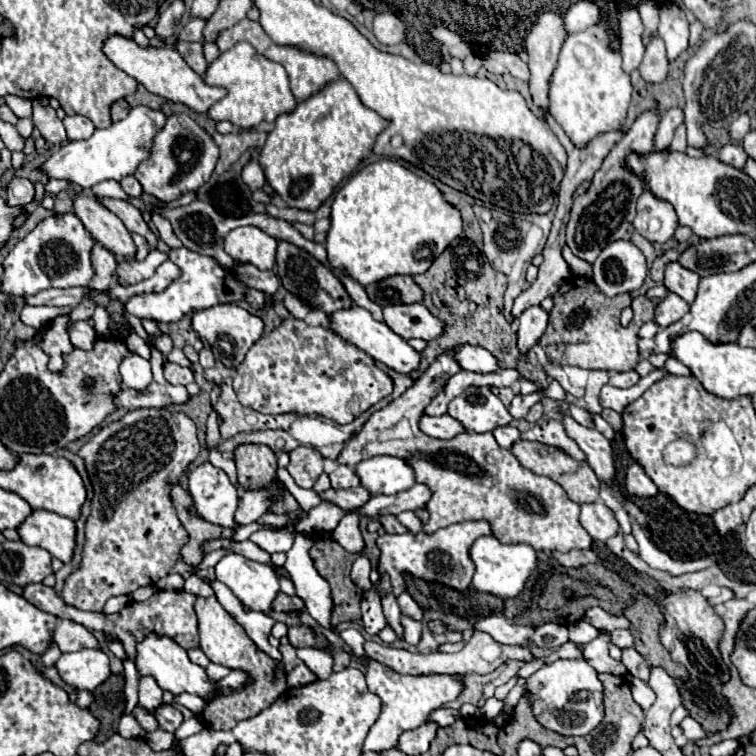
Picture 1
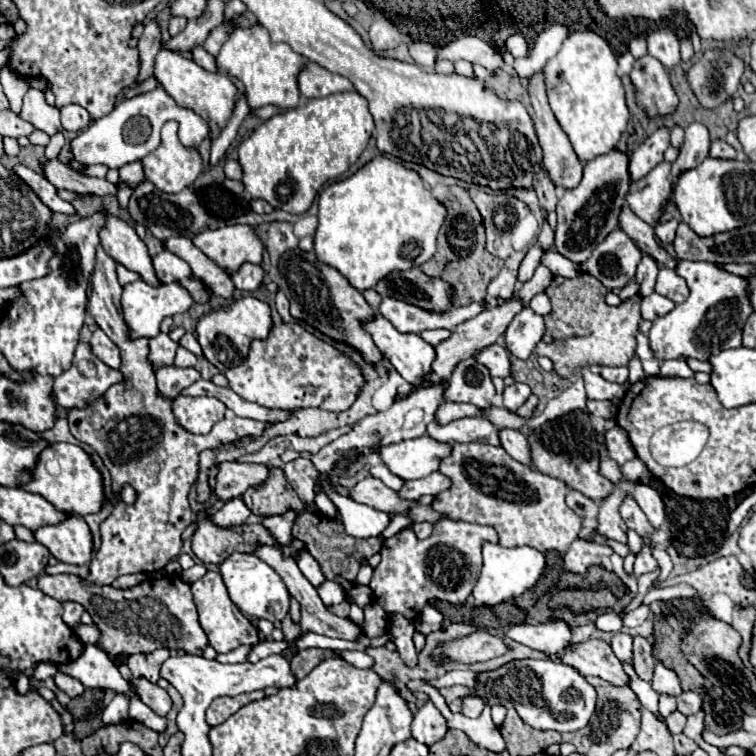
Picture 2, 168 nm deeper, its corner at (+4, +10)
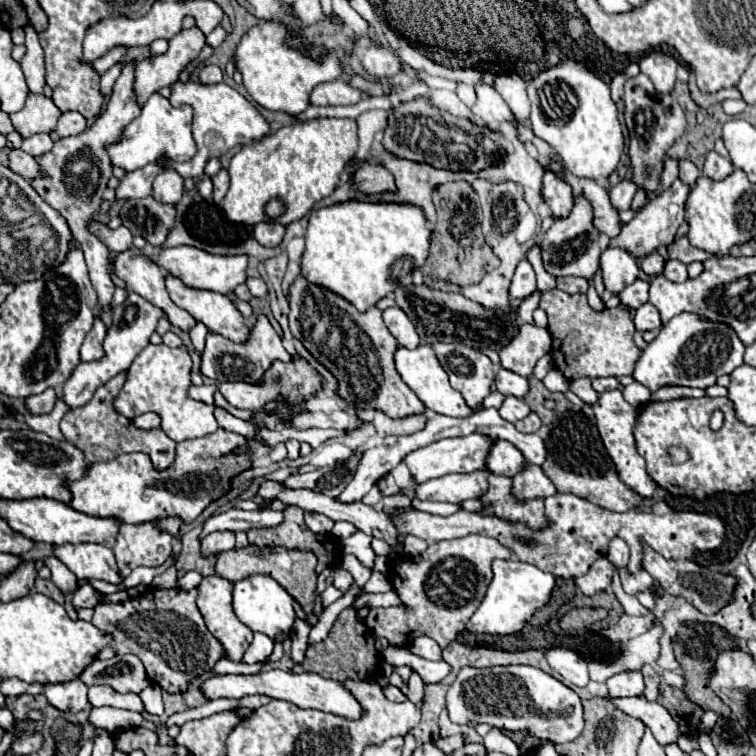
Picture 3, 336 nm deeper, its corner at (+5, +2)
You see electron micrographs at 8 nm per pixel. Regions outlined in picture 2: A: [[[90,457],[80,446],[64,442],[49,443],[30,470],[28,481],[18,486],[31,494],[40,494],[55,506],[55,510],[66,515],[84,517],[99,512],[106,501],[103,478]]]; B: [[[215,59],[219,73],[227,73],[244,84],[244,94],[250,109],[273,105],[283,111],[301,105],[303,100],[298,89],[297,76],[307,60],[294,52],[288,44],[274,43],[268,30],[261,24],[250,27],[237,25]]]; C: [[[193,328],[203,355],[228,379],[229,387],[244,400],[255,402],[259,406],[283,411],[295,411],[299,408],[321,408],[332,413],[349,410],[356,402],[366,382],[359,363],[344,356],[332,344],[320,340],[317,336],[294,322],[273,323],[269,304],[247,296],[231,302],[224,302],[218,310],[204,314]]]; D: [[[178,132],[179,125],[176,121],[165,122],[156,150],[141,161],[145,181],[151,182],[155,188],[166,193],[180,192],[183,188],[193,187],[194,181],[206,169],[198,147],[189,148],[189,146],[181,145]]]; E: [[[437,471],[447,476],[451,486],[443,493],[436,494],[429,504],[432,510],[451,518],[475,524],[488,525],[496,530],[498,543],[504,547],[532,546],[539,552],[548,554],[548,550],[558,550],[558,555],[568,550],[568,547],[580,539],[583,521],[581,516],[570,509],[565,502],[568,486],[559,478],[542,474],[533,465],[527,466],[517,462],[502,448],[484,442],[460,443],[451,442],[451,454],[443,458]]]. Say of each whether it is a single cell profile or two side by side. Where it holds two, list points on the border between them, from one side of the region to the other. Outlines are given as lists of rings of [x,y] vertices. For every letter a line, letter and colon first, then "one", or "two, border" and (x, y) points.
A: one
B: one
C: two, border (274, 324), (265, 337), (256, 338), (249, 345), (246, 356), (238, 365), (223, 372)
D: one
E: one

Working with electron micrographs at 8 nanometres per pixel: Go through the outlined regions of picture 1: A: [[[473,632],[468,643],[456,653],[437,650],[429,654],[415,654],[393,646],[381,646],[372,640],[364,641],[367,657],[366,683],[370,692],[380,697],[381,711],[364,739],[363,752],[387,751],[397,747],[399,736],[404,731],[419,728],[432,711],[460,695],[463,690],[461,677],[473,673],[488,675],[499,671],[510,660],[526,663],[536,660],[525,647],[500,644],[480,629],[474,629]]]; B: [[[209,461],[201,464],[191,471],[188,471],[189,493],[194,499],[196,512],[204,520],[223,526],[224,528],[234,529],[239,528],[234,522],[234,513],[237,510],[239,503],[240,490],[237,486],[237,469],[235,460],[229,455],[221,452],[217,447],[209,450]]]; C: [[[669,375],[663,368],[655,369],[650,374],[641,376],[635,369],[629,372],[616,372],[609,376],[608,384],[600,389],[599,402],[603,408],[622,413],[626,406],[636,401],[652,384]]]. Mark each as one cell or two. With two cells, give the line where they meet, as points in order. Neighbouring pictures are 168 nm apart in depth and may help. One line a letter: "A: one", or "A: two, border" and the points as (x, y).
A: two, border (367, 659), (374, 659), (401, 674), (456, 674), (461, 676)
B: two, border (208, 461), (219, 467), (236, 485)
C: two, border (640, 377), (629, 387), (616, 387), (608, 384)

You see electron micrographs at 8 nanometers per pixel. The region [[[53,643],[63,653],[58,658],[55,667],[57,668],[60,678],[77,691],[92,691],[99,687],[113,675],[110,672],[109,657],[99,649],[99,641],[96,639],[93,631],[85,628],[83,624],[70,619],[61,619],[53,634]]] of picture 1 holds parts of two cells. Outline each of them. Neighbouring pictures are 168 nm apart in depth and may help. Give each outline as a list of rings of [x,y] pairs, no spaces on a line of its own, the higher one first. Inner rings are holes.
[[[70,619],[59,620],[54,630],[53,643],[63,653],[77,652],[82,648],[99,648],[99,641],[93,631]]]
[[[82,648],[77,652],[62,653],[55,667],[60,678],[72,689],[92,693],[113,675],[108,658],[99,648]]]

